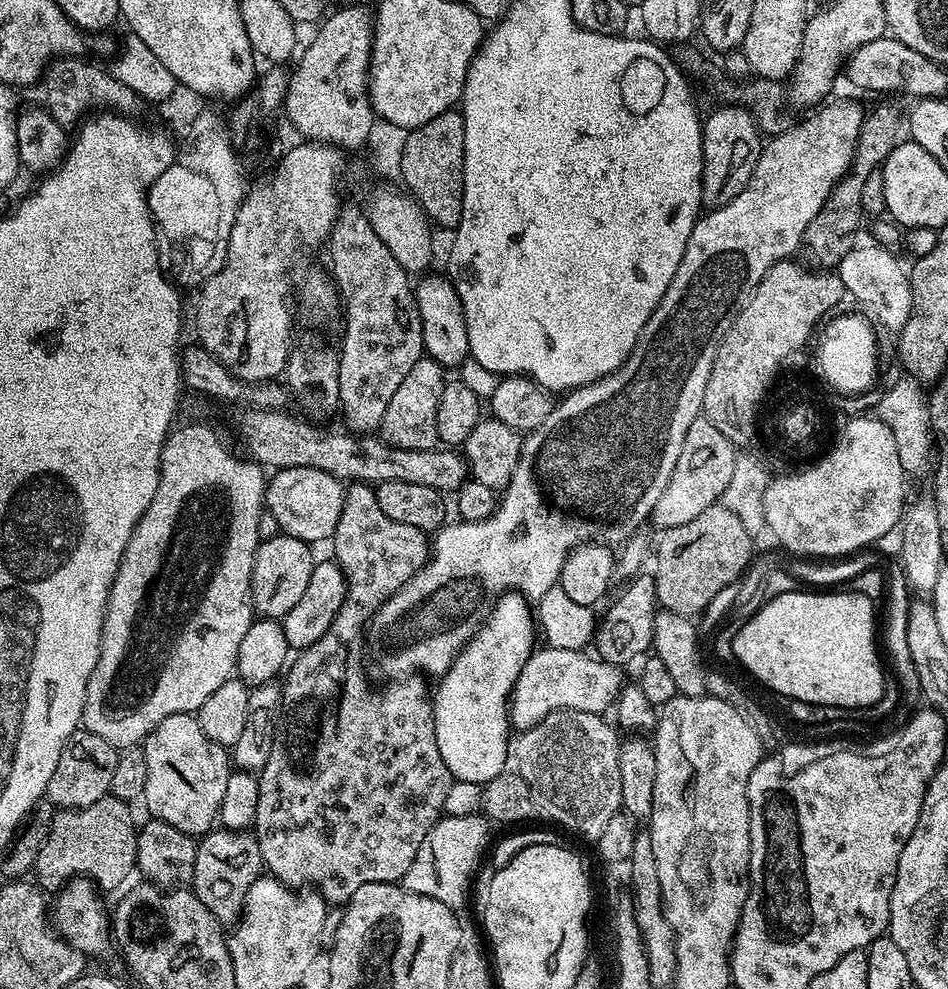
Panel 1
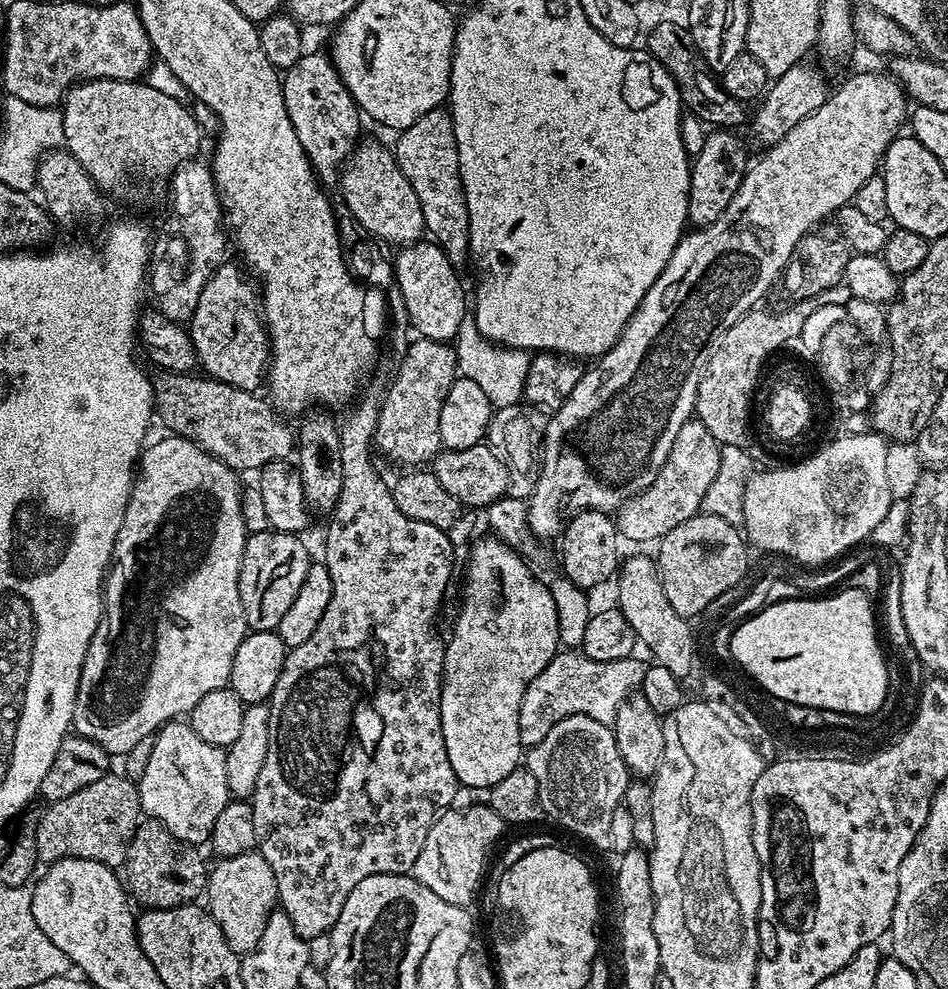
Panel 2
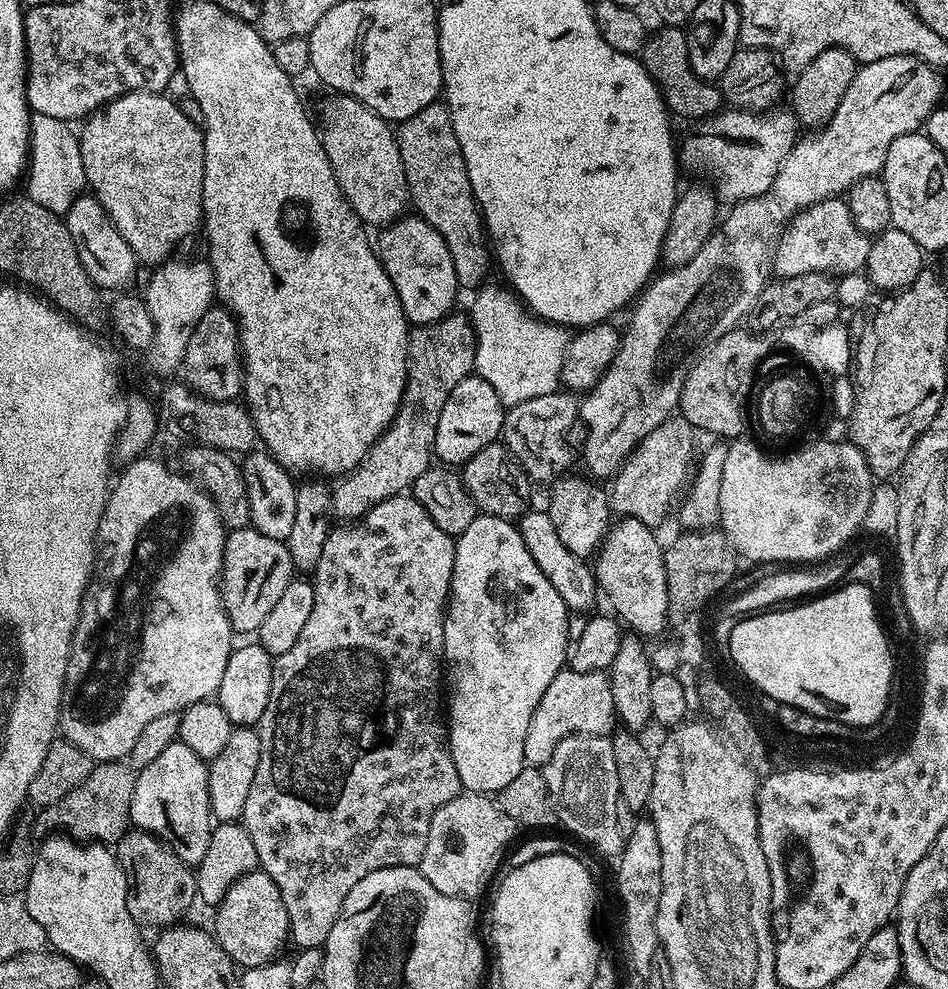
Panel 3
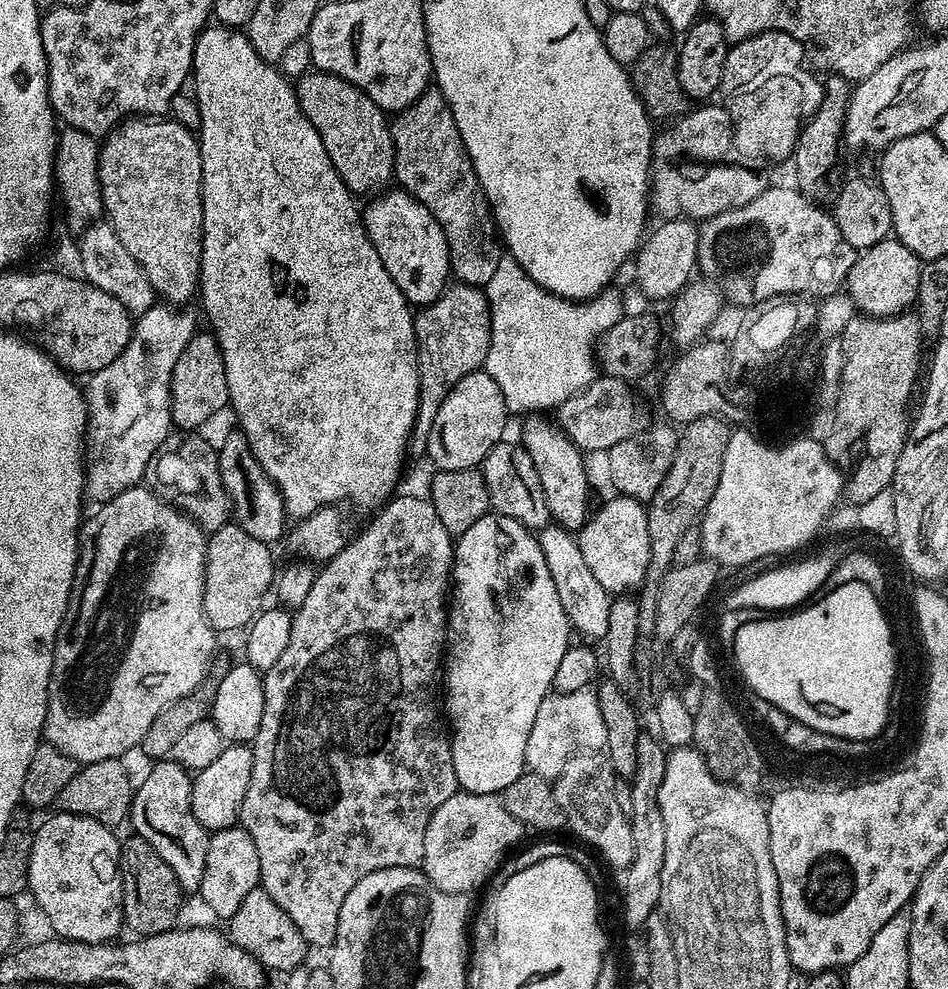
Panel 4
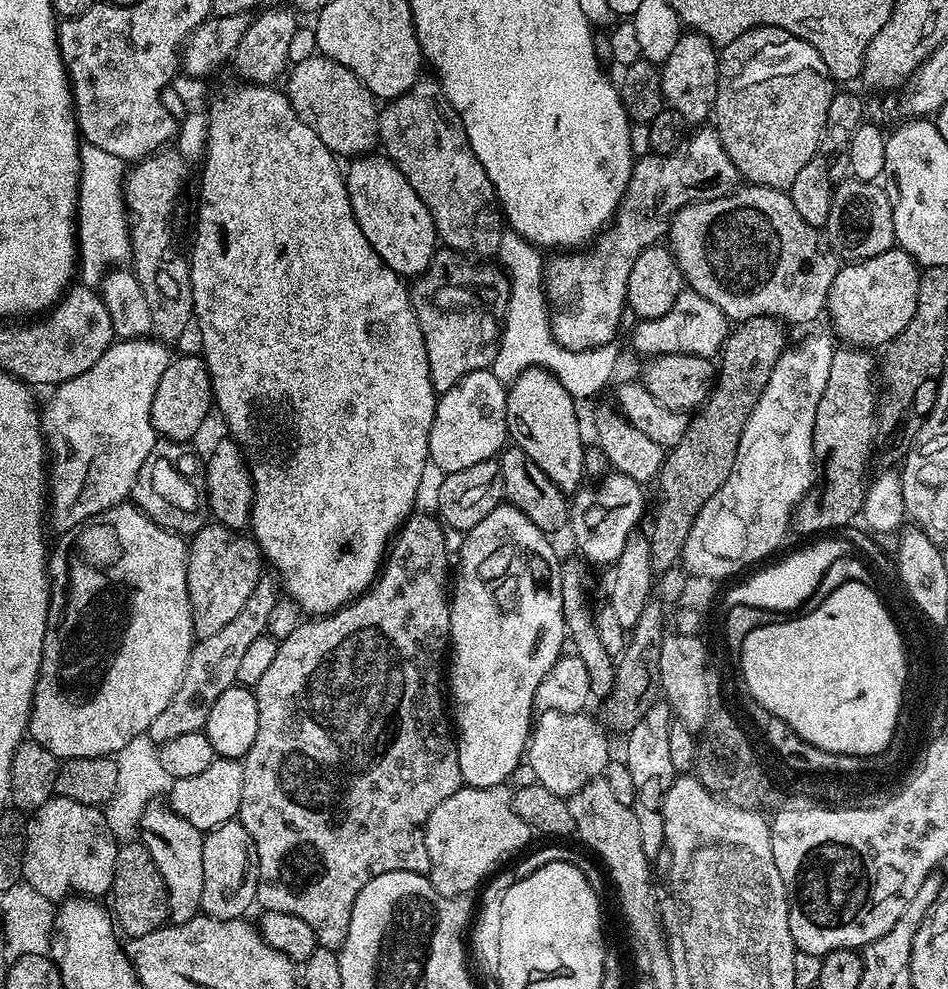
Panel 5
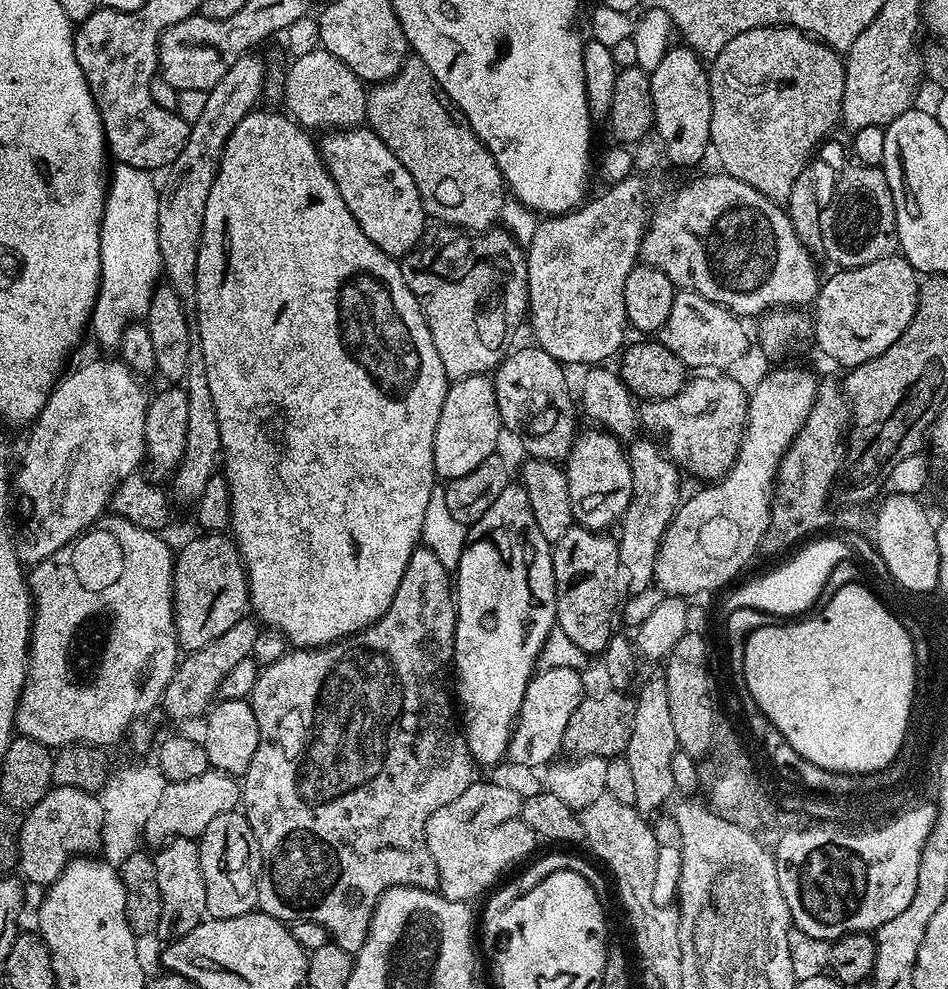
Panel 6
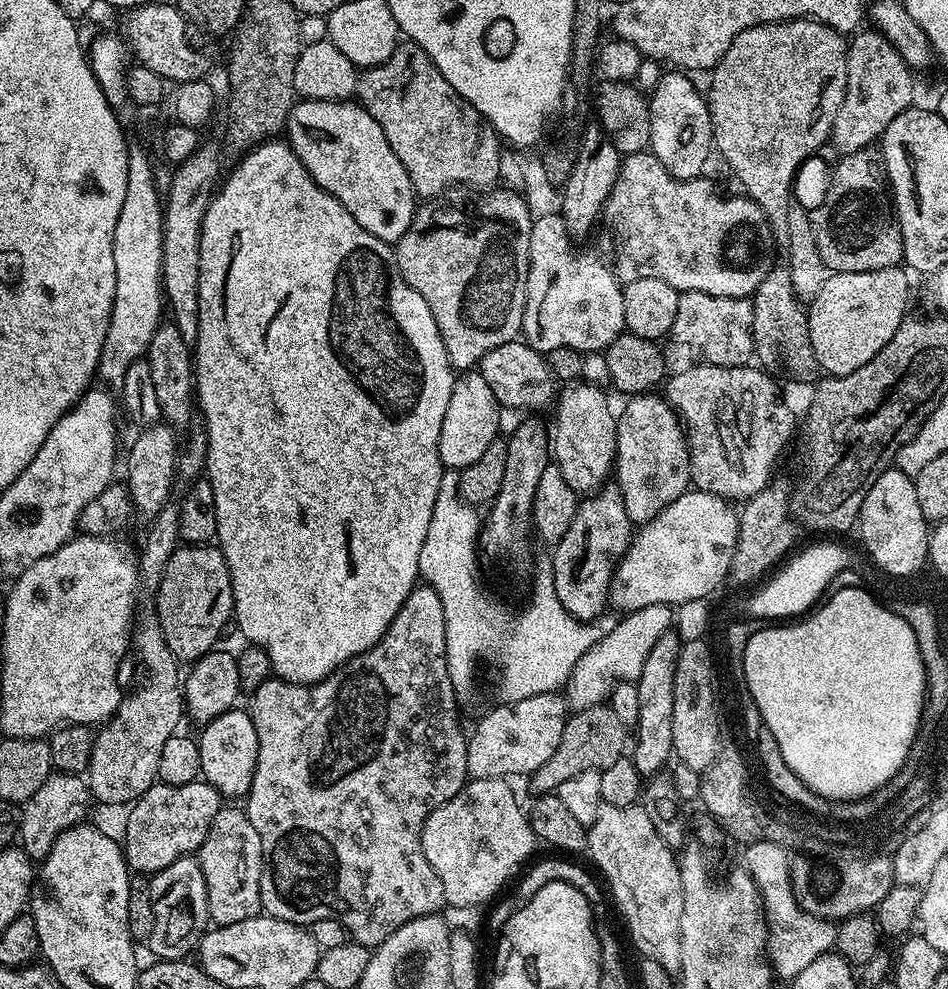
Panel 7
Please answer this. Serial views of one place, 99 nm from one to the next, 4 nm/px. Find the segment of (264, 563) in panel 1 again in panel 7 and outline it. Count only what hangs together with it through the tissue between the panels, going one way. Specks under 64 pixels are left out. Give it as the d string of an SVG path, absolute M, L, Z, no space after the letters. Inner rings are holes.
M215 543L190 544L177 547L166 562L160 589L154 594L154 615L166 638L166 646L177 661L195 662L213 651L224 628L233 617L233 586L225 556Z

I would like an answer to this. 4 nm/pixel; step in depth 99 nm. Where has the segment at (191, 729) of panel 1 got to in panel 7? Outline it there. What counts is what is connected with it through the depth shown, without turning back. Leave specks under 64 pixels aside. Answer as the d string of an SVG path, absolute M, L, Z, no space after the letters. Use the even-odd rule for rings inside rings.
M195 855L170 862L166 870L155 873L148 885L154 906L154 930L146 942L156 960L188 960L199 949L200 940L210 924L208 891L202 866Z

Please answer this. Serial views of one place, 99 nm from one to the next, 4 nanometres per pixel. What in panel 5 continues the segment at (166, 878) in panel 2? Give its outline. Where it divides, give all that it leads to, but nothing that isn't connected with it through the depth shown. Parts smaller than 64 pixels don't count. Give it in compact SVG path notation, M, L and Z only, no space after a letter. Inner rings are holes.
M124 842L117 847L114 882L110 893L111 900L111 915L114 917L119 931L123 935L125 932L125 937L135 938L142 934L150 934L169 923L166 882L162 878L162 870L158 870L158 862L154 862L154 858L150 858L150 850L146 850L144 844Z

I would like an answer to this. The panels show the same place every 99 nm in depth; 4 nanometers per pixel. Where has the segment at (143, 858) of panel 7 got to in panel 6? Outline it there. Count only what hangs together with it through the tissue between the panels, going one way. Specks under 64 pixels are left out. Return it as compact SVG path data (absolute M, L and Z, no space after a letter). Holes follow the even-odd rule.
M209 770L186 782L168 782L162 790L158 806L146 820L143 843L163 846L177 838L199 838L206 826L210 826L210 818L218 818L218 814L233 811L241 800L241 785L237 777L227 772Z

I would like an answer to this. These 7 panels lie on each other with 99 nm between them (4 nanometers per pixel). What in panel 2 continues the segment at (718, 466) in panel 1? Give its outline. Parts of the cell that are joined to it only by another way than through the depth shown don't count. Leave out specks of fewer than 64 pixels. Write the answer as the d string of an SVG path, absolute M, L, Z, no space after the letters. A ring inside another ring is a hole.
M690 419L678 430L678 438L670 450L670 458L666 458L666 466L654 478L654 482L644 492L632 497L615 513L614 523L617 533L636 544L644 544L647 540L658 542L674 526L682 526L686 518L697 515L702 509L702 498L706 498L706 490L710 482L714 482L714 474L718 474L718 458L721 444L702 426L698 419Z

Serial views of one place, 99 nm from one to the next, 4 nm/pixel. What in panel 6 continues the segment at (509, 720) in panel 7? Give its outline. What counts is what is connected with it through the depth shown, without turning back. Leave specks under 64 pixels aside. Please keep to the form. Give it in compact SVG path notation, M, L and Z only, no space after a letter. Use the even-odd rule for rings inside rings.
M557 665L545 667L543 670L545 672L537 671L526 686L526 694L522 698L516 724L512 728L512 737L508 743L507 759L521 764L524 768L547 765L557 755L555 752L561 751L566 734L566 722L570 722L570 714L578 710L586 695L584 680L576 673L579 671L575 667Z

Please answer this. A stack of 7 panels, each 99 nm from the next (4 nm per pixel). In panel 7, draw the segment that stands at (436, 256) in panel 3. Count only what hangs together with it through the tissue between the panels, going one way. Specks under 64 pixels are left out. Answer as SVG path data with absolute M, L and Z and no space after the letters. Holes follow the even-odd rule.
M301 99L293 104L288 115L286 142L302 166L306 166L310 178L338 198L362 230L393 246L410 230L418 197L406 174L406 166L390 150L382 126L358 102Z

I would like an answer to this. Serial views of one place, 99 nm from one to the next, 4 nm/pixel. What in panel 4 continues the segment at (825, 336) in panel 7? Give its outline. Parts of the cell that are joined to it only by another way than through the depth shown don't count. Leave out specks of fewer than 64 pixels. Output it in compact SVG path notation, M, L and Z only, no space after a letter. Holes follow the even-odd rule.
M895 238L878 242L874 246L863 249L857 255L854 266L846 281L847 295L852 297L857 309L866 316L894 316L905 311L904 308L915 305L919 293L919 274L922 261L905 244Z

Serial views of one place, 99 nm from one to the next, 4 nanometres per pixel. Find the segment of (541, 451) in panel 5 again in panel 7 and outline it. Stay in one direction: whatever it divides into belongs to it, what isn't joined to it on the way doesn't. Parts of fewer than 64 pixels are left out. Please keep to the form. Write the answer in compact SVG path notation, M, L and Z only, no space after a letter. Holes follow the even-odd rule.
M517 338L490 350L490 354L480 359L478 371L486 378L490 390L494 390L494 398L501 409L521 408L524 414L536 414L539 408L551 409L558 396L556 380L544 360L547 359L542 353Z

